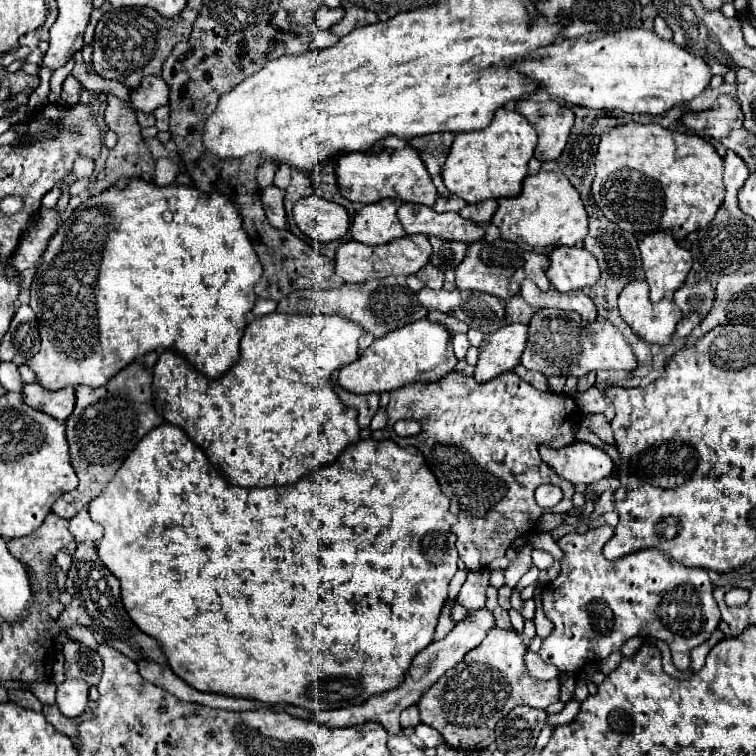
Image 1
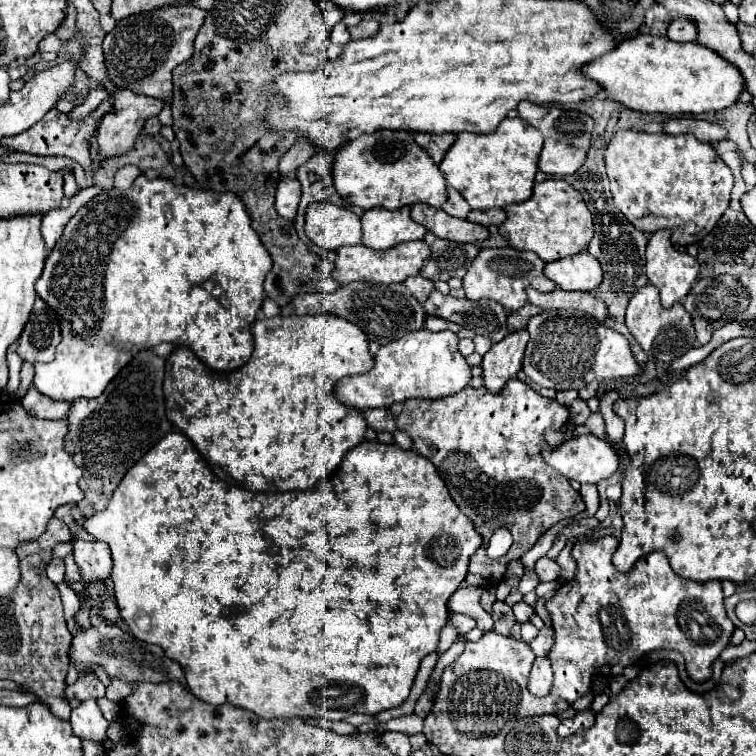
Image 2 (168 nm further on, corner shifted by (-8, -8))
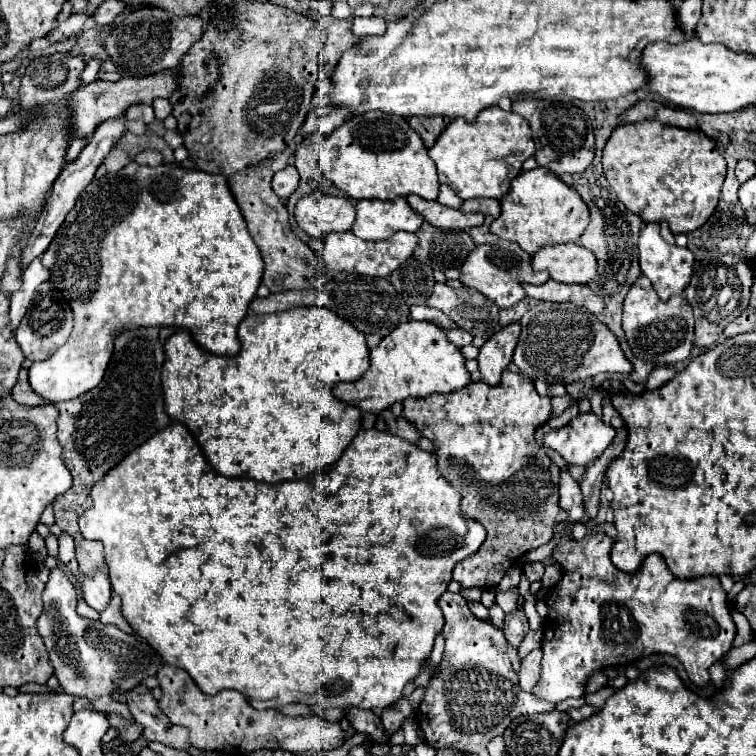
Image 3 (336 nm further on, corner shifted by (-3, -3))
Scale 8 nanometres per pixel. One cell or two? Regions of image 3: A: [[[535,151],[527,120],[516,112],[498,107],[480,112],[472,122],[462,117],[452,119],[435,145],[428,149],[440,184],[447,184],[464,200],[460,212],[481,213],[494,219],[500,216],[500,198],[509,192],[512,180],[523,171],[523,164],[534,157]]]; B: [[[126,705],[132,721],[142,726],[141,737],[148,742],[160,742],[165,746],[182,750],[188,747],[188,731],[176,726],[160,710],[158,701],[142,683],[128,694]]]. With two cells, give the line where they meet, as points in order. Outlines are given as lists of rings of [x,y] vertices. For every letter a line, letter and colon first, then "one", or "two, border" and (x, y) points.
A: two, border (464, 200), (472, 198), (495, 198), (499, 200)
B: one

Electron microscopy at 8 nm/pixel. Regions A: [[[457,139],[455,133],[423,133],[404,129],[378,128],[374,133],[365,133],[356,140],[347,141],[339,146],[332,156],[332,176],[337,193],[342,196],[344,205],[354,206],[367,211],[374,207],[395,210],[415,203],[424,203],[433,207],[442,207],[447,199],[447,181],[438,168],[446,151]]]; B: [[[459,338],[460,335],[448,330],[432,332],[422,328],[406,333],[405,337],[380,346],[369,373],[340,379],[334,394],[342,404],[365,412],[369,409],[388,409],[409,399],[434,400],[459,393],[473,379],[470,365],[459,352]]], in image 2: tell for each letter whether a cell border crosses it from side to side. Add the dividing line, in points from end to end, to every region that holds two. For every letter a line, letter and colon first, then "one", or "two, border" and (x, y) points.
A: two, border (413, 132), (413, 138), (437, 164)
B: one

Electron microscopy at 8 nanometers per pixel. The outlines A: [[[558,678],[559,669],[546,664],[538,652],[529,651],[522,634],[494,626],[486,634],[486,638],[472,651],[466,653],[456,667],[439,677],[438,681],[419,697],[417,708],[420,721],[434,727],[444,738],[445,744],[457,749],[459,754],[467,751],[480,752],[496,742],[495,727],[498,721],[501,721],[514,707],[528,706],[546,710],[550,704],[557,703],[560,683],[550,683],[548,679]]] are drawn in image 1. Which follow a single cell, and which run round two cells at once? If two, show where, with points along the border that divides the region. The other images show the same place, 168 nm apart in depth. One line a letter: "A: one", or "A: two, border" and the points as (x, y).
A: two, border (528, 650), (524, 654), (524, 664), (527, 672), (531, 676), (547, 681)

